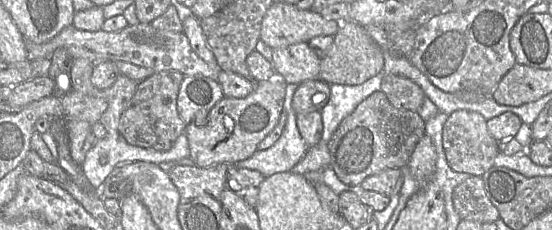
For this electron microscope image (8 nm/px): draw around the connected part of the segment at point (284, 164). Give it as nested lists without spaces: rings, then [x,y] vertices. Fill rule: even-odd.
[[[297,84],[286,85],[284,106],[287,111],[286,123],[280,138],[270,148],[259,151],[243,161],[236,163],[239,168],[259,171],[264,177],[276,173],[288,172],[300,162],[308,151],[304,139],[296,124],[296,114],[292,107],[294,92]]]

